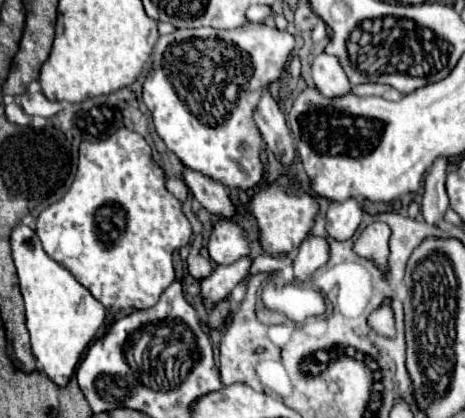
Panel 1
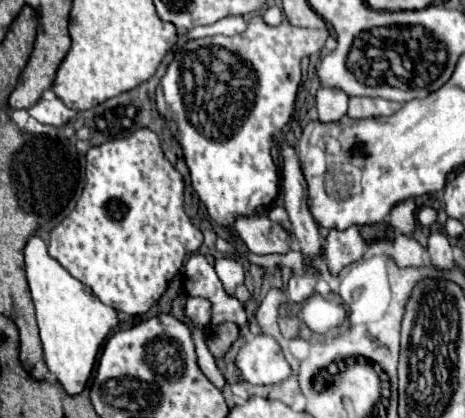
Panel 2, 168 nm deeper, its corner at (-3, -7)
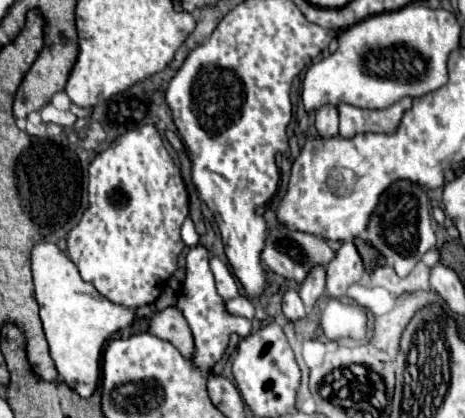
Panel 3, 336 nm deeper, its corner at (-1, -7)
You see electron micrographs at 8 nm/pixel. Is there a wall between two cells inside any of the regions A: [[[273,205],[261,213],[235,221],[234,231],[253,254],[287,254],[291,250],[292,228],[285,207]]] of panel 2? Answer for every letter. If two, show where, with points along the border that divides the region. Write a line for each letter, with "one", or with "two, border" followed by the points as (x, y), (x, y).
A: two, border (266, 212), (271, 219), (291, 231)

